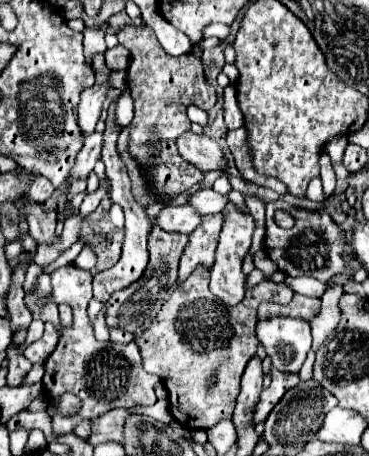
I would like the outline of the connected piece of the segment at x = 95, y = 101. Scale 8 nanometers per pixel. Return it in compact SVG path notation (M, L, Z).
M106 85L88 87L80 95L80 103L78 103L78 127L80 127L84 139L96 127L96 121L98 121L100 111L102 111L104 97L106 97Z

